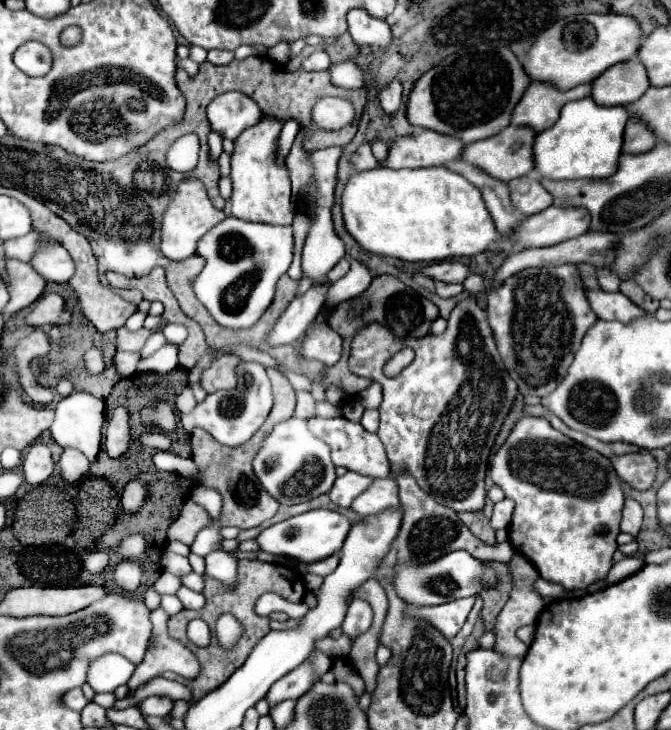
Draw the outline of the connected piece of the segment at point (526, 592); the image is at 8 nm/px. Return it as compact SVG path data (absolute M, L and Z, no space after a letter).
M516 553L516 555L510 559L510 563L512 563L512 569L514 569L512 573L514 573L514 577L518 577L518 579L514 579L514 589L512 589L512 593L510 593L510 599L508 599L508 603L504 605L504 609L500 611L500 615L498 615L498 621L496 621L496 627L494 627L494 633L496 633L498 641L496 641L496 647L494 647L494 649L500 651L502 655L524 657L526 651L528 651L528 647L524 647L524 643L520 643L520 639L516 637L516 629L520 629L520 627L524 627L524 625L536 623L540 611L544 609L544 603L542 603L542 597L532 589L532 581L538 577L538 571L532 567L532 563L524 561L524 557L522 557L520 553Z

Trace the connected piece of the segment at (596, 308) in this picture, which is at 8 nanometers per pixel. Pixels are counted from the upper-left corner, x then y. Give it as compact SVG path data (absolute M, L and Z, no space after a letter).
M598 289L598 291L586 291L586 297L598 319L616 319L620 323L632 323L634 319L646 317L646 313L622 293L606 293Z

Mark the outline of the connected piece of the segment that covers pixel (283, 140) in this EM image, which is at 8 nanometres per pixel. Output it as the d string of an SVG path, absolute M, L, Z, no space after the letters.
M286 121L284 123L284 127L282 127L282 131L280 131L280 139L278 139L278 159L284 159L286 155L288 155L288 151L290 151L290 147L292 147L292 143L294 143L294 137L296 137L296 133L298 133L298 123L296 121Z

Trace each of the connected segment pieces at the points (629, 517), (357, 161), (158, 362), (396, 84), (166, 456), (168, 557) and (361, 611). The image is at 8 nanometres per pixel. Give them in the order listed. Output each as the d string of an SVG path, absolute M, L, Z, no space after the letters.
M626 499L620 531L630 533L632 537L636 537L638 531L640 531L640 525L642 525L642 507L640 507L640 503L634 501L634 499Z
M362 143L362 145L354 151L354 155L350 157L350 163L352 163L354 171L374 169L374 167L378 165L376 159L374 159L374 155L372 155L372 151L370 151L370 145L366 145L366 143Z
M166 343L164 347L160 347L156 353L152 353L146 359L138 361L138 371L144 373L170 373L172 369L178 367L178 351L176 345Z
M392 79L388 85L384 85L378 93L380 97L380 107L386 111L386 113L394 113L400 105L400 97L402 97L402 85L398 79Z
M158 451L152 461L158 471L170 471L170 473L178 473L178 475L186 475L186 477L196 479L196 465L192 459L178 457L170 451Z
M164 549L162 553L161 563L164 571L168 571L175 575L184 575L184 573L192 571L192 567L190 567L190 563L188 563L186 557L176 555L176 553L168 551L168 549Z
M354 599L350 603L350 607L348 607L346 619L342 623L344 635L354 639L354 637L366 633L370 629L370 625L372 625L372 617L374 617L372 607L366 601L362 601L362 599Z

